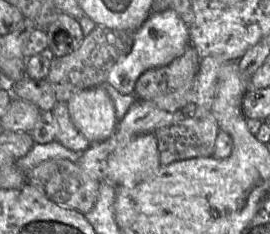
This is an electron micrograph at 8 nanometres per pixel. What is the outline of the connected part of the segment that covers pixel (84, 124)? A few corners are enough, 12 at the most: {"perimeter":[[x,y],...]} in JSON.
{"perimeter":[[103,87],[82,90],[67,105],[91,144],[116,130]]}

